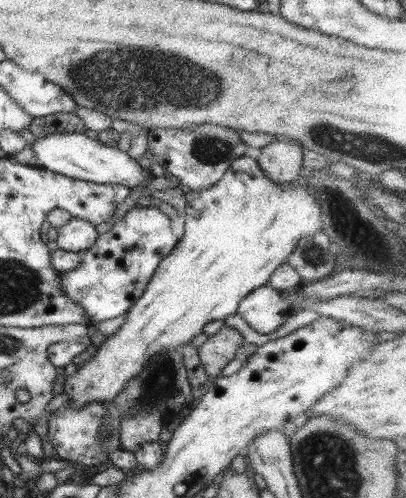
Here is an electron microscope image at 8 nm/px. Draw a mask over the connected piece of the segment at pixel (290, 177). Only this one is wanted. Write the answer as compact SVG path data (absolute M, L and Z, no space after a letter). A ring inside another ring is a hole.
M275 138L259 150L256 162L266 178L279 186L287 186L303 171L301 151L299 142Z

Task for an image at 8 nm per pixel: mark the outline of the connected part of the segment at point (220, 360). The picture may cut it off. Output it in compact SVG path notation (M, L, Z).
M226 326L206 339L196 351L204 372L210 379L214 379L220 376L222 369L234 358L244 340L237 330Z

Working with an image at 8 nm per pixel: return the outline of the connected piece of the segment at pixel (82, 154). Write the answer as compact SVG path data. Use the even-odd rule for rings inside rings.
M54 133L36 138L29 145L31 152L36 156L36 165L44 169L69 176L69 178L83 179L95 184L119 184L128 189L146 184L155 178L151 172L143 171L136 160L127 153L120 151L116 146L107 146L97 139L91 139L85 134Z

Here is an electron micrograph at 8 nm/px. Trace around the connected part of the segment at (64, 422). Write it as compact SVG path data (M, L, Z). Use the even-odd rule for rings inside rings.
M99 403L87 405L85 409L74 410L71 406L64 406L54 412L54 418L47 422L47 446L51 448L51 456L83 466L92 467L99 463L108 462L103 447L97 441L97 432L101 421L108 411Z

